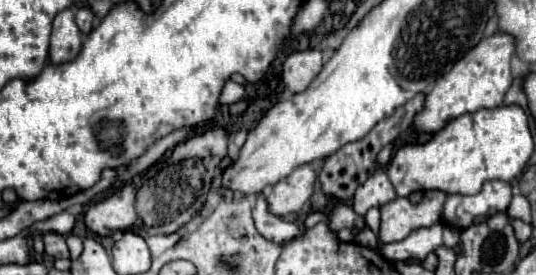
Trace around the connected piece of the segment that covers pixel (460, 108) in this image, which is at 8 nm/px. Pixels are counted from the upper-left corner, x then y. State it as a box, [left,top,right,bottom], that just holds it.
[414,33,514,135]

